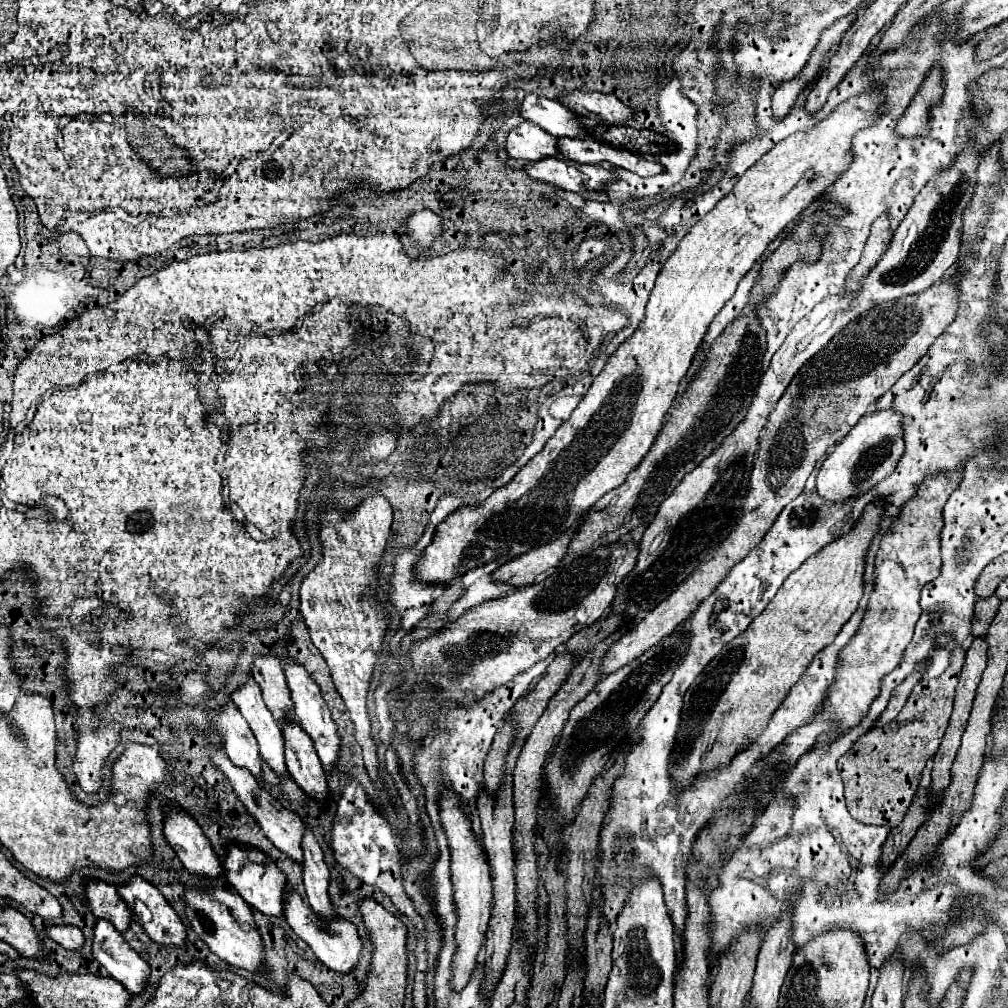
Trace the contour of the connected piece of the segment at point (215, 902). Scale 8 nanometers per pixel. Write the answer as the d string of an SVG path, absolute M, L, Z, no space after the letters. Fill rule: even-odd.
M191 888L185 892L185 918L209 950L225 962L247 970L259 970L263 966L261 936L255 928L249 904L245 904L239 894L217 888ZM243 924L247 924L247 928L243 928Z

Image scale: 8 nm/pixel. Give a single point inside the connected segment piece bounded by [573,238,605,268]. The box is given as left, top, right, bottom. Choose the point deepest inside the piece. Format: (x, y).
(589, 249)

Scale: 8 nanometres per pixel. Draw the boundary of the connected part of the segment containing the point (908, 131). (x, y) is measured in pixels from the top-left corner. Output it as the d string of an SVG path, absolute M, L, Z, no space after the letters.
M933 66L923 80L919 92L913 96L911 104L905 108L905 114L899 118L895 126L895 136L897 138L913 138L913 136L923 136L929 132L929 114L931 108L937 106L943 94L943 68Z

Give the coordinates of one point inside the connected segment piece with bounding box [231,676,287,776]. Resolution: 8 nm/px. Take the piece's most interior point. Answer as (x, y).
(248, 698)

